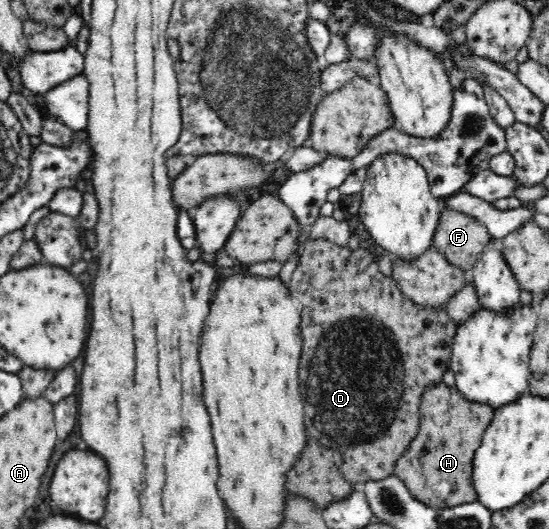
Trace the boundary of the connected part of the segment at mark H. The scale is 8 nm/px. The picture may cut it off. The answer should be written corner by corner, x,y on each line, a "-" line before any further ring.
443,381
433,383
425,389
420,404
419,432
409,445
409,449
405,451
405,455
395,465
395,475
407,486
413,498
441,511
463,503
478,501
477,491
473,488
473,457
494,417
494,410
489,405
467,400
456,385
449,387

